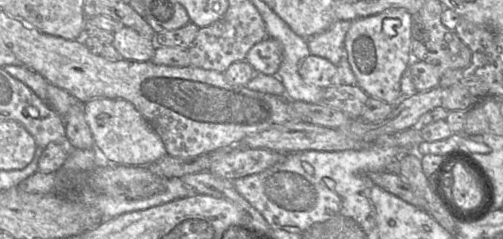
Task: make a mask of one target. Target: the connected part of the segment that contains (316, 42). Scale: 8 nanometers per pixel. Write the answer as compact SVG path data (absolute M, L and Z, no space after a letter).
M336 20L327 30L307 39L310 54L338 65L345 47L345 37L353 21Z

